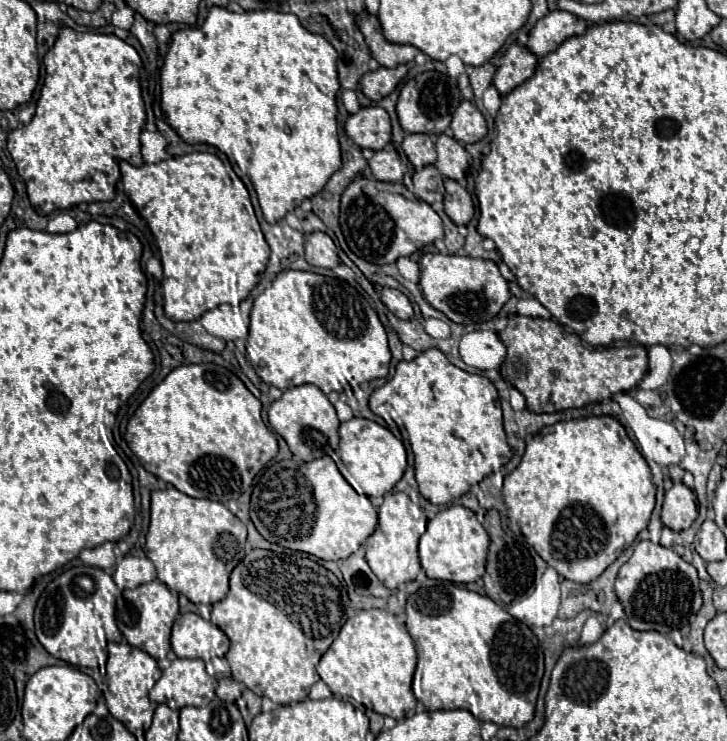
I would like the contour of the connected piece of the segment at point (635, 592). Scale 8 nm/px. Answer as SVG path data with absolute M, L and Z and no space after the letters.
M641 541L631 559L619 569L615 593L625 609L627 623L637 631L659 631L661 635L681 629L689 617L701 609L701 591L697 569L685 563L671 547L661 547L651 541Z

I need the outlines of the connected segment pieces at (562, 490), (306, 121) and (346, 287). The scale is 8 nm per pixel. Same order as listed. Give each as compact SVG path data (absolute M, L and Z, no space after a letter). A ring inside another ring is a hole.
M601 415L601 417L587 417L587 419L573 419L573 421L561 421L551 425L547 431L543 429L539 435L535 435L529 443L527 449L523 453L523 459L519 463L519 467L509 473L505 477L505 485L503 485L503 499L507 505L507 515L509 515L509 527L514 533L514 527L521 529L524 538L541 557L543 561L553 567L561 577L575 581L575 583L589 583L593 579L597 579L633 541L635 537L647 527L651 511L656 503L656 487L651 477L651 469L647 465L647 461L643 459L643 455L637 451L635 443L627 437L625 429L621 427L621 423L609 415Z
M213 7L205 19L205 23L197 29L179 29L173 35L171 47L165 55L165 63L161 69L161 98L160 105L163 113L167 115L169 125L179 133L179 137L185 143L209 143L217 147L221 153L225 153L229 161L235 163L245 175L249 175L259 205L263 209L263 215L267 223L275 225L281 221L289 211L299 207L305 199L311 199L315 193L323 189L323 185L329 181L329 177L341 169L341 151L339 151L339 137L337 130L337 101L335 95L339 91L337 81L337 51L333 45L315 33L309 33L305 27L301 27L299 19L295 15L277 13L277 11L245 11L245 13L233 13L223 7Z
M283 271L273 285L253 301L247 337L247 361L265 383L281 391L311 383L329 395L331 391L343 391L341 379L347 379L353 387L363 381L385 377L389 373L391 351L387 345L385 327L367 299L355 287L337 277L327 279L309 271Z

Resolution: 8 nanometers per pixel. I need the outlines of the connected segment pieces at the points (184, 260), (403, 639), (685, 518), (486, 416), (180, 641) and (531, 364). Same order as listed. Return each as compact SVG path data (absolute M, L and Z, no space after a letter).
M189 153L155 165L143 163L141 167L121 161L119 167L125 193L157 237L163 265L165 315L173 321L195 321L221 303L239 305L263 275L269 261L269 245L263 239L249 192L232 167L211 153Z
M367 609L345 621L337 639L321 657L317 673L333 695L399 721L411 715L417 705L411 689L415 663L415 643L407 633L407 627L383 609Z
M681 481L673 483L669 491L665 491L661 519L673 531L683 531L693 525L697 519L697 501L695 493Z
M427 349L419 353L413 361L401 361L395 367L393 379L371 394L369 407L374 414L385 421L388 417L393 419L401 437L411 443L415 455L415 477L419 483L419 491L433 505L447 505L453 499L465 495L483 477L487 477L493 471L499 471L501 465L509 463L511 459L511 449L505 441L497 389L487 377L467 373L451 365L439 349Z
M181 613L173 623L171 647L175 655L203 659L211 676L230 674L231 669L224 656L229 646L225 633L210 621L203 621L197 613Z
M513 315L507 319L507 327L499 331L503 345L507 347L507 355L499 367L501 375L519 389L527 399L527 409L531 413L555 413L573 407L583 407L587 403L597 403L601 399L609 399L615 393L631 391L637 387L641 377L647 371L647 351L641 345L627 347L607 347L607 349L587 349L575 333L565 329L553 319L533 319L523 315Z

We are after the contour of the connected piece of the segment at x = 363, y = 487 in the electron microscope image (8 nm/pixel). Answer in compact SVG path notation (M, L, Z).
M359 417L342 422L338 434L341 465L336 465L346 481L359 495L381 497L389 493L407 469L407 455L403 443L389 429L377 425L375 421Z

